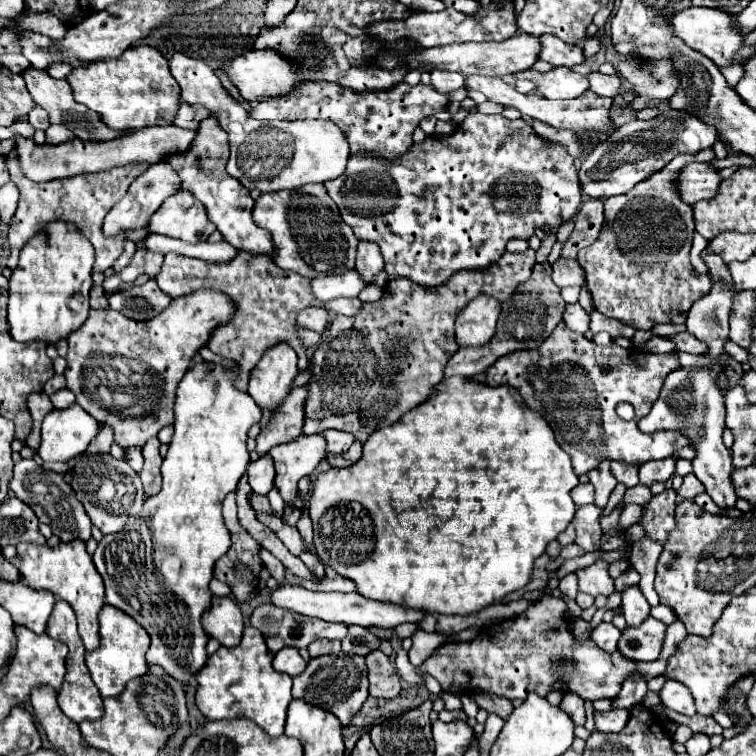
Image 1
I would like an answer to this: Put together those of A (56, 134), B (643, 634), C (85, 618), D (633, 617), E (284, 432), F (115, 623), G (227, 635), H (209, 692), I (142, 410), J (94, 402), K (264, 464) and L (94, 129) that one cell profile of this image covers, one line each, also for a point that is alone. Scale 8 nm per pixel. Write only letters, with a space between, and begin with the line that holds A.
A
B
C
D
E
F
G
H
I J
K
L

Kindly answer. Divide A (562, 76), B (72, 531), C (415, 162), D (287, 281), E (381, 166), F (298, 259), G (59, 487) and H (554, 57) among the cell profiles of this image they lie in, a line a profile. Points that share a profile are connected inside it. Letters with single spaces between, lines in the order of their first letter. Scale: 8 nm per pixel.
A
B G
C E
D
F
H

